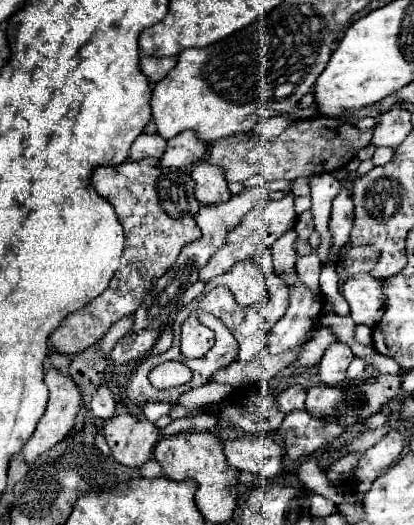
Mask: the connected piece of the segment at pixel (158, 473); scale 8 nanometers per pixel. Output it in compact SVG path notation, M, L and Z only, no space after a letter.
M154 459L146 461L146 463L142 465L142 469L140 469L140 471L142 471L142 475L144 475L144 477L148 477L148 479L154 479L154 477L164 477L164 475L162 475L162 467L160 467Z

